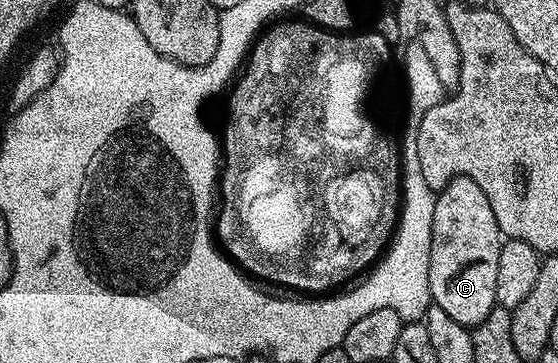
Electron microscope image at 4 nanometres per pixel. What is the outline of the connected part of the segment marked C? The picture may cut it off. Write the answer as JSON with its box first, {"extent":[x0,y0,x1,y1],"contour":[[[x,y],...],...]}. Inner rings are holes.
{"extent":[429,175,503,328],"contour":[[[457,175],[442,191],[436,192],[431,221],[431,257],[429,258],[429,297],[432,306],[443,309],[459,325],[475,328],[497,306],[495,280],[499,278],[499,249],[503,236],[491,213],[487,193],[471,181]]]}

